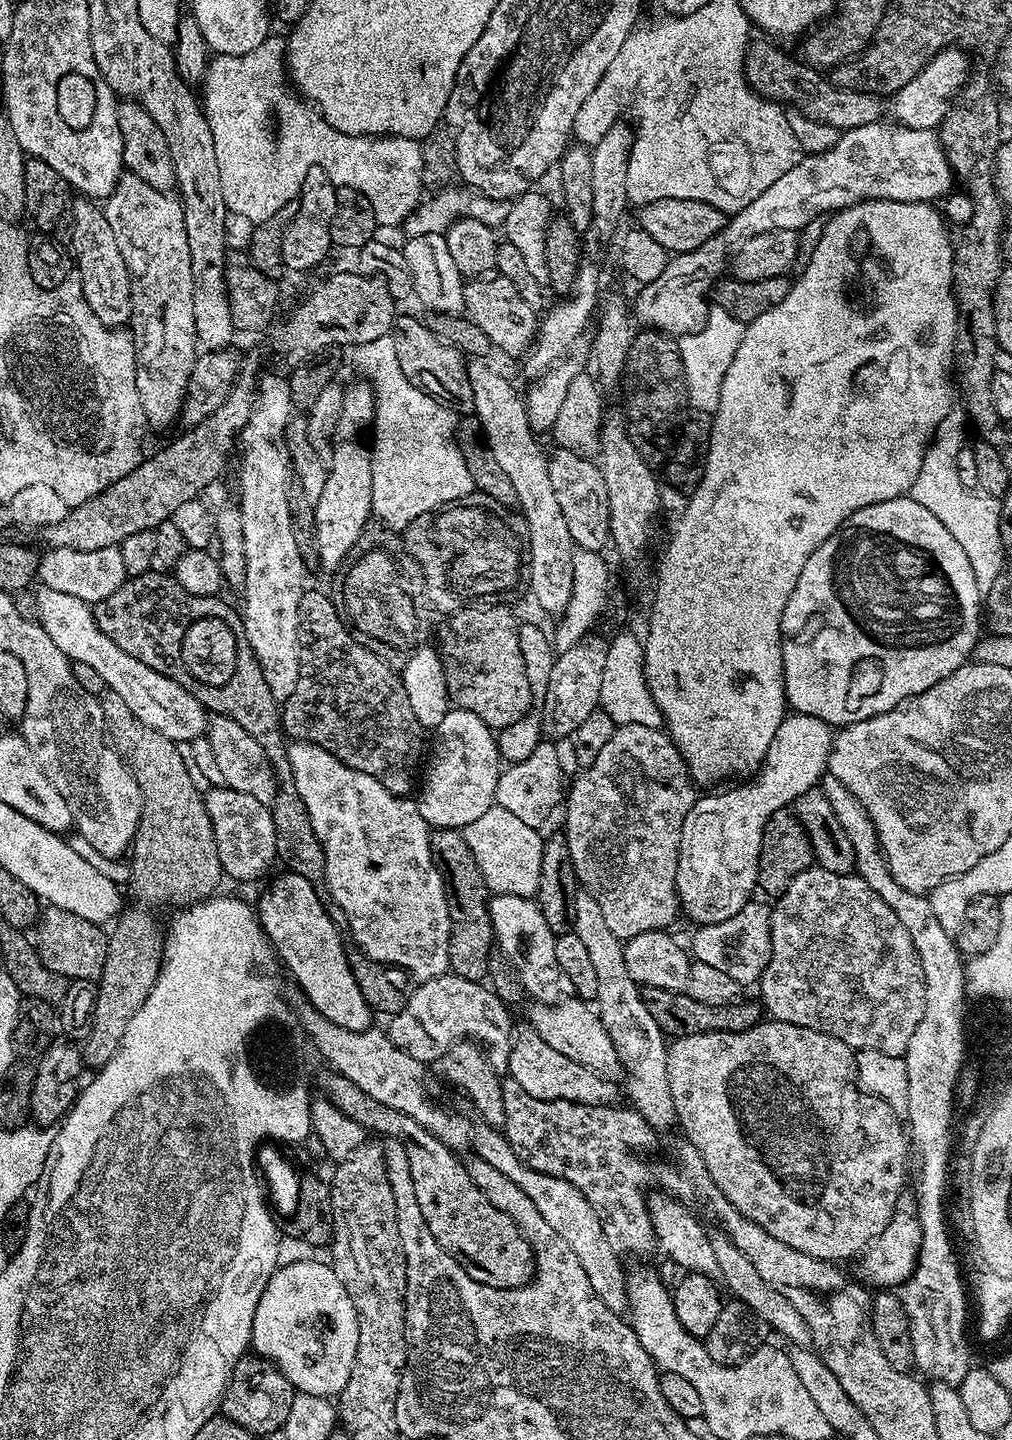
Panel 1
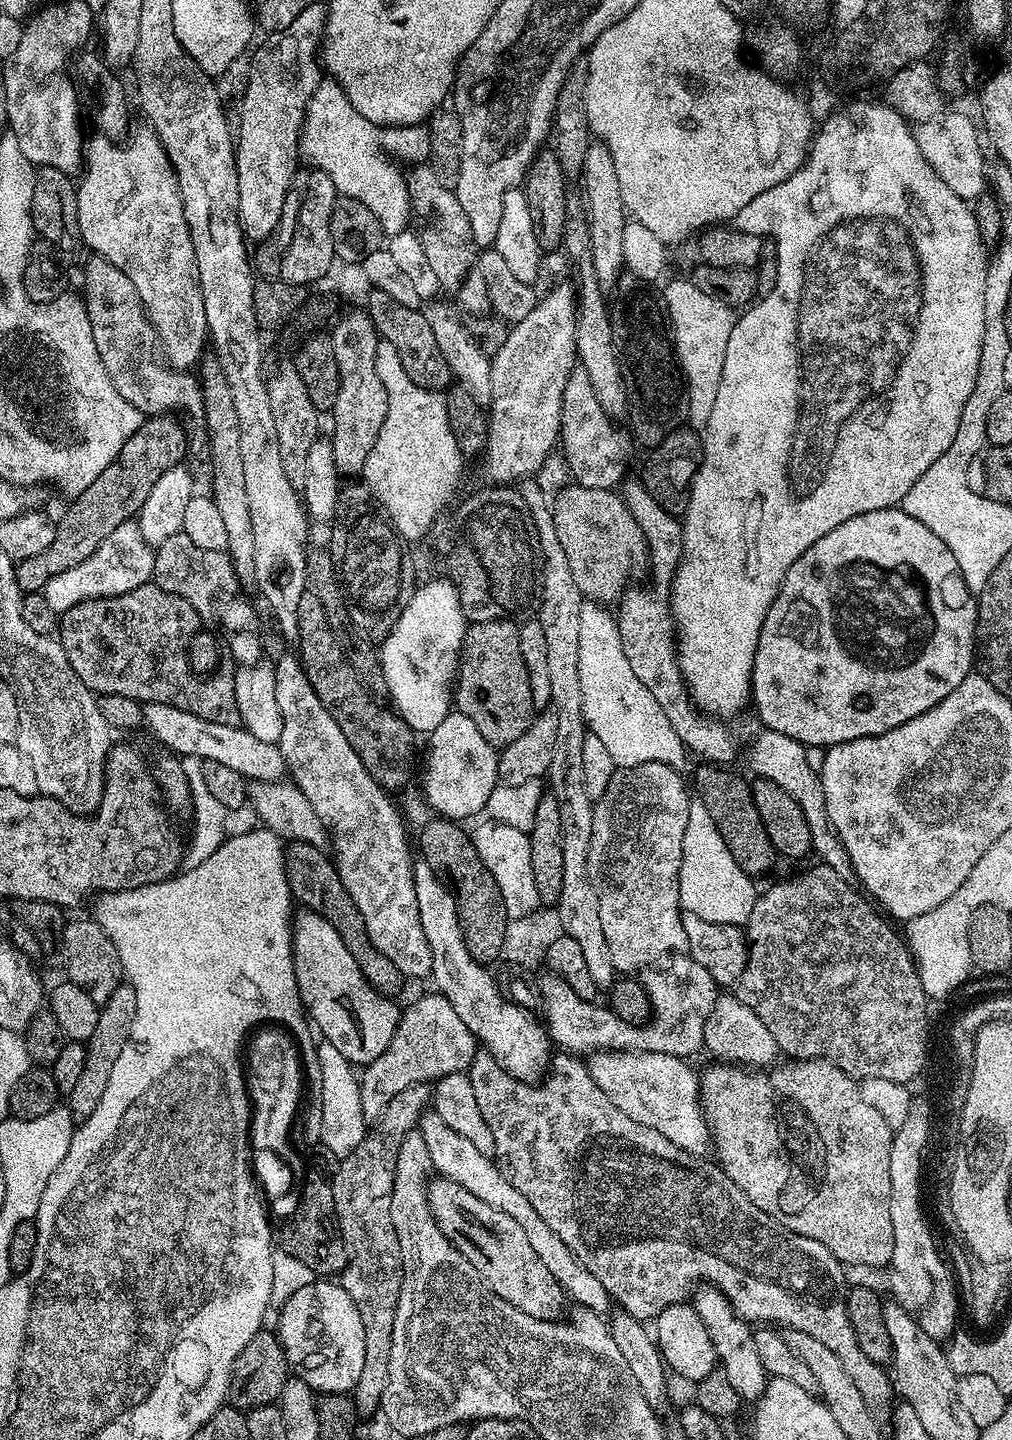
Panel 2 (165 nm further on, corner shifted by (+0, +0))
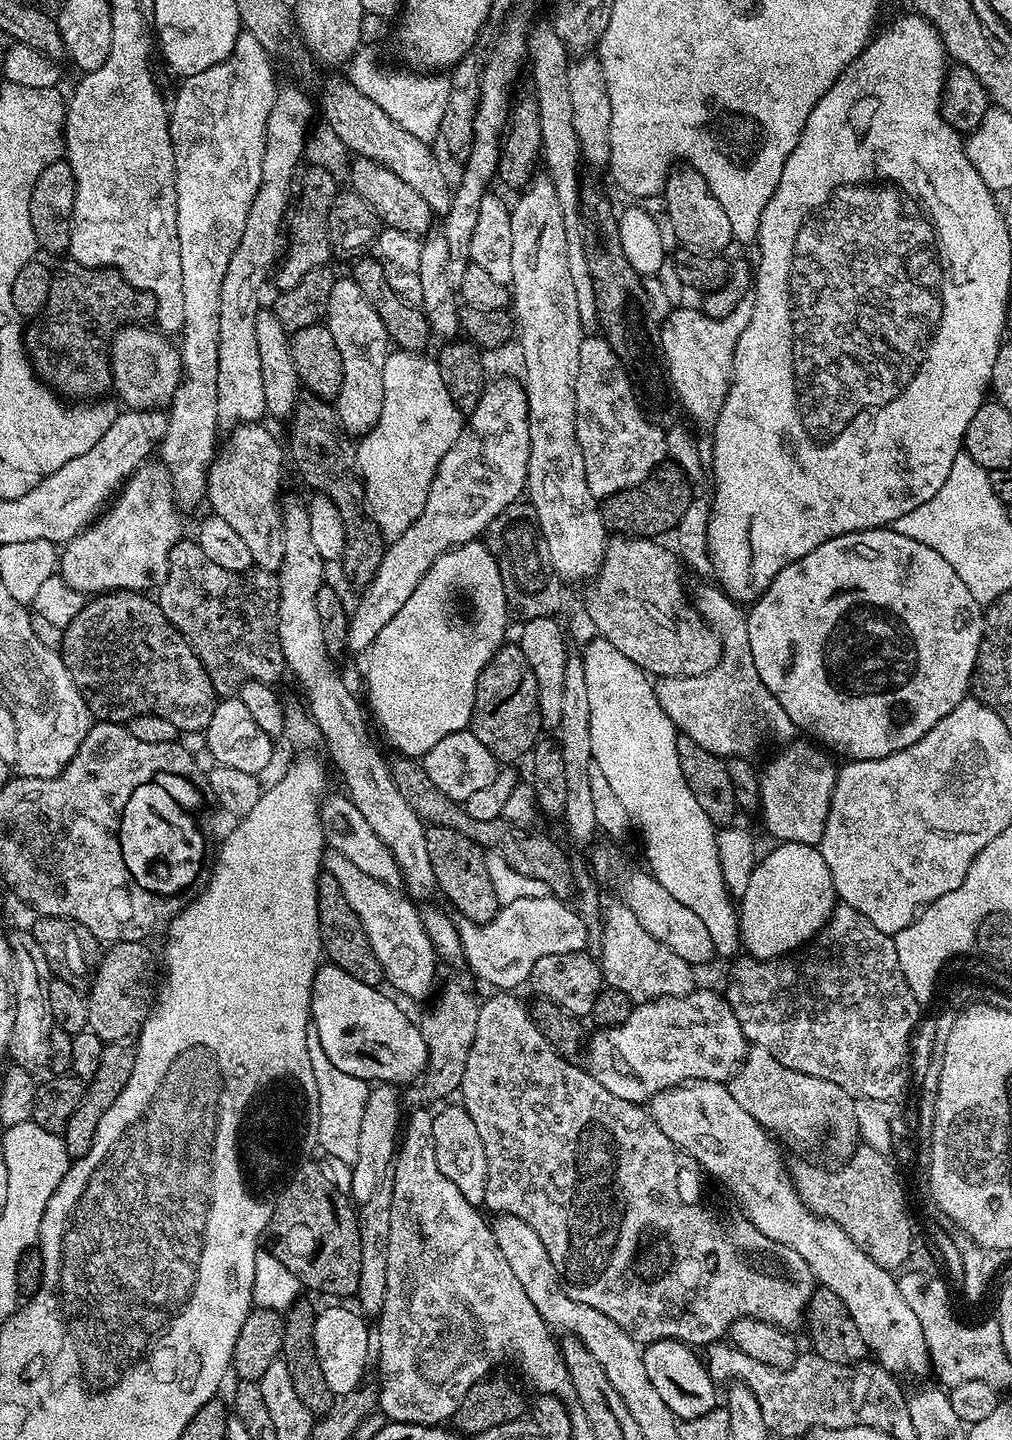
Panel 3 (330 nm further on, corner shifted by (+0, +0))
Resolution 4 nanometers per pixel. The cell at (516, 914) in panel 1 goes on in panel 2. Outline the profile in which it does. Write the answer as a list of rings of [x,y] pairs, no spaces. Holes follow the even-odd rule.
[[[687,954],[677,955],[668,963],[657,967],[651,973],[653,976],[646,980],[648,997],[652,1003],[652,1017],[641,1026],[622,1022],[607,1005],[579,998],[562,977],[543,973],[544,976],[539,977],[537,988],[540,991],[542,1013],[544,1012],[542,1018],[551,1043],[576,1054],[635,1051],[692,1058],[696,1051],[704,1048],[704,1027],[710,1018],[710,1012],[714,1010],[718,986],[714,978],[710,978],[710,973],[703,966],[698,966],[698,962]]]

